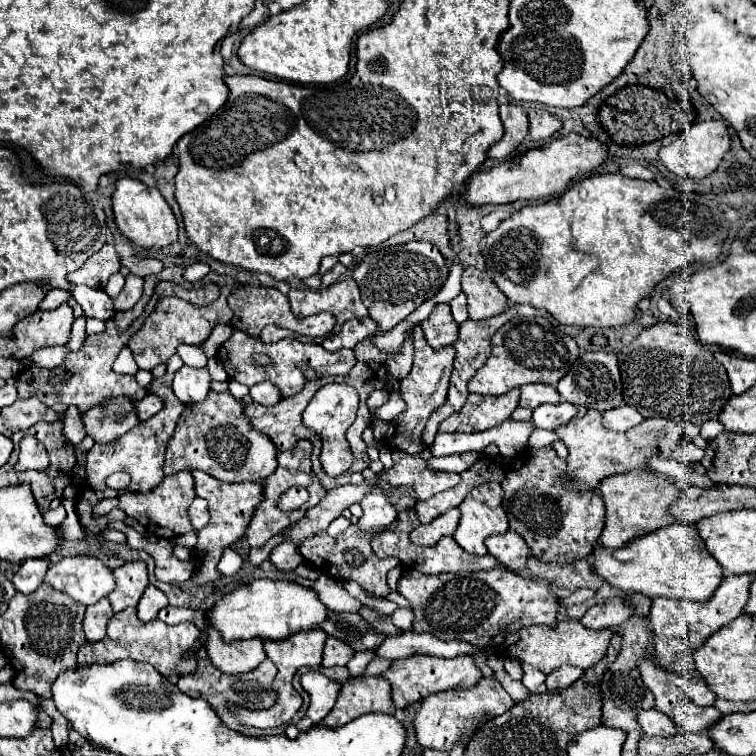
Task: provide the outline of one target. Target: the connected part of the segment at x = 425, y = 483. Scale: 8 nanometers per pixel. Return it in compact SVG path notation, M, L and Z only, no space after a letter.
M393 451L393 467L377 473L377 479L387 481L393 487L409 485L415 489L417 499L425 501L435 493L455 487L461 481L461 475L429 469L427 461L421 459L419 455Z

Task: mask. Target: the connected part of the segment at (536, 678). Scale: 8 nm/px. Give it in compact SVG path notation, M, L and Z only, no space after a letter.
M523 663L523 671L525 671L525 675L523 675L523 685L525 685L531 693L533 693L533 691L535 691L535 693L547 691L547 687L545 687L545 675L543 675L539 669Z

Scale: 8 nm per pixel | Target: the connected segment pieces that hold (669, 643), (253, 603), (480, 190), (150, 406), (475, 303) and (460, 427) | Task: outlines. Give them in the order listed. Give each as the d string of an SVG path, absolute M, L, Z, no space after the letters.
M733 575L725 577L721 589L709 599L707 603L695 603L695 601L685 601L685 599L663 599L655 597L649 613L649 623L653 627L653 655L655 655L655 665L669 671L669 673L679 673L685 677L693 677L695 673L695 651L723 625L729 621L737 619L743 615L743 609L749 601L749 585L751 585L751 575Z
M255 579L239 589L223 595L215 601L211 609L205 611L205 617L213 629L221 633L225 643L237 639L287 639L295 631L313 629L323 619L327 619L327 607L317 599L313 589L297 585L293 581L275 581L275 579Z
M569 133L545 143L541 149L531 149L517 159L507 159L489 171L473 173L465 189L465 201L469 205L485 205L561 195L575 177L591 173L593 169L603 165L605 159L607 149L597 137Z
M145 395L141 401L137 401L137 411L139 411L139 417L141 421L145 419L151 419L155 413L159 413L163 409L163 401L157 397L157 395Z
M467 267L463 273L463 293L467 295L467 311L471 319L489 319L501 315L509 307L505 293L485 271L475 267Z
M511 389L505 395L477 395L471 393L461 411L451 415L439 425L441 433L477 433L509 419L519 405L519 389Z

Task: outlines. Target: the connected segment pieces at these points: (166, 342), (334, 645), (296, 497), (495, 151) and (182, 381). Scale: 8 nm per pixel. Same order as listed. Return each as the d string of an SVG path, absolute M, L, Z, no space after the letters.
M209 273L207 277L211 277L211 283L217 283L219 289L221 289L221 295L219 295L217 301L213 301L213 303L207 305L207 307L195 307L195 305L191 305L191 303L183 301L183 299L167 297L167 299L159 301L155 313L149 315L147 321L143 323L143 327L131 337L131 341L129 341L127 345L129 345L129 349L133 351L139 369L151 371L155 365L167 363L167 359L177 353L177 347L179 347L181 343L201 345L203 339L207 339L207 337L211 335L211 331L213 331L215 325L219 325L219 323L229 323L229 321L231 321L233 311L231 311L229 305L227 305L227 295L229 295L231 289L237 285L237 281L231 279L231 277L221 277L221 275L217 275L217 273Z
M329 637L325 641L325 651L323 651L323 667L335 667L335 665L347 665L353 657L353 649L347 647L347 643Z
M291 487L291 489L279 499L277 507L279 507L281 511L295 511L295 509L303 507L303 505L307 503L307 499L309 499L309 493L307 493L305 487Z
M503 103L503 105L499 105L499 115L501 115L501 123L505 127L505 135L499 143L495 143L487 151L487 157L491 157L491 159L505 159L511 151L517 149L517 145L529 133L529 121L527 121L527 113L523 111L523 107Z
M183 365L173 379L173 391L175 397L181 403L199 403L207 397L209 393L209 385L211 385L211 377L209 371L203 369L195 369L195 367L187 367Z

